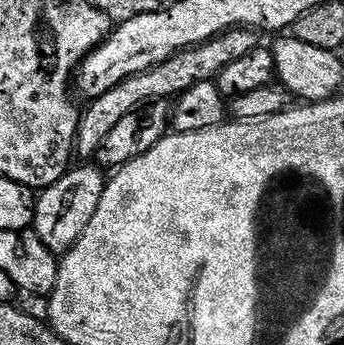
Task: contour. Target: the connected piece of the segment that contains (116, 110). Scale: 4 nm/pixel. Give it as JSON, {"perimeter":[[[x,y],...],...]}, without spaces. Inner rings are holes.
{"perimeter":[[[250,28],[226,30],[215,38],[209,38],[208,41],[202,42],[199,46],[177,50],[168,60],[164,60],[144,72],[128,76],[108,92],[89,99],[88,108],[86,110],[85,107],[78,121],[77,157],[82,157],[79,158],[82,160],[93,159],[97,155],[104,136],[108,136],[108,132],[112,132],[112,128],[116,128],[116,120],[120,120],[120,116],[135,113],[139,108],[145,107],[155,100],[173,99],[182,91],[192,88],[192,84],[217,79],[220,68],[224,68],[224,64],[229,64],[231,60],[237,60],[239,56],[244,56],[244,52],[248,52],[253,46],[259,45],[260,38],[257,36],[259,37]]]}

